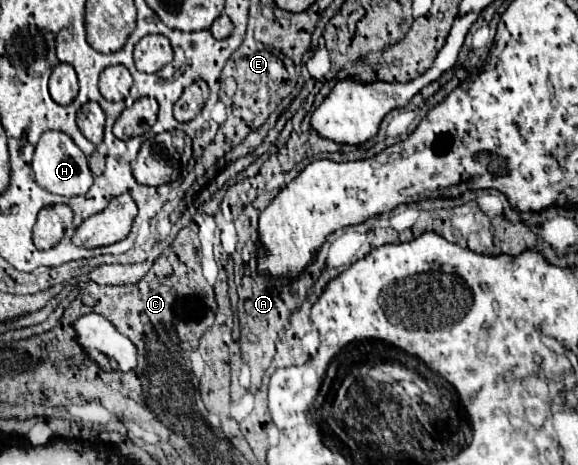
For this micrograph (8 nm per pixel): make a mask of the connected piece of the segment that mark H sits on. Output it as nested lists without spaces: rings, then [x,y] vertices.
[[[45,131],[41,135],[35,147],[35,155],[33,155],[33,173],[39,187],[43,187],[49,193],[63,195],[63,197],[83,195],[93,185],[93,173],[89,171],[87,157],[73,143],[73,139],[61,131]]]

